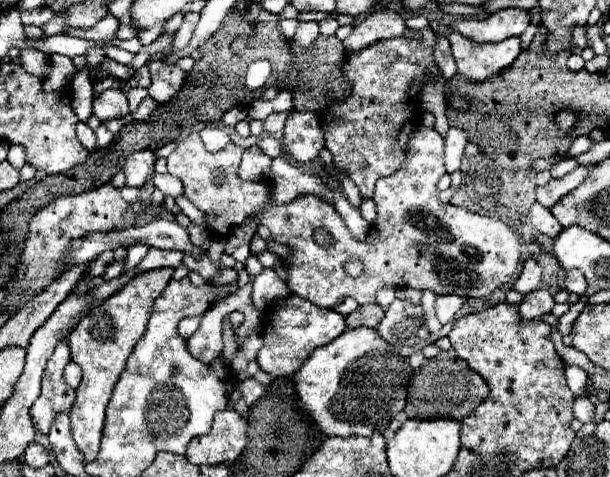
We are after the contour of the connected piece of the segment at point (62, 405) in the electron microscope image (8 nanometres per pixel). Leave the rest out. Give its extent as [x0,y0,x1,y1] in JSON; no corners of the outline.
[30,343,76,435]

